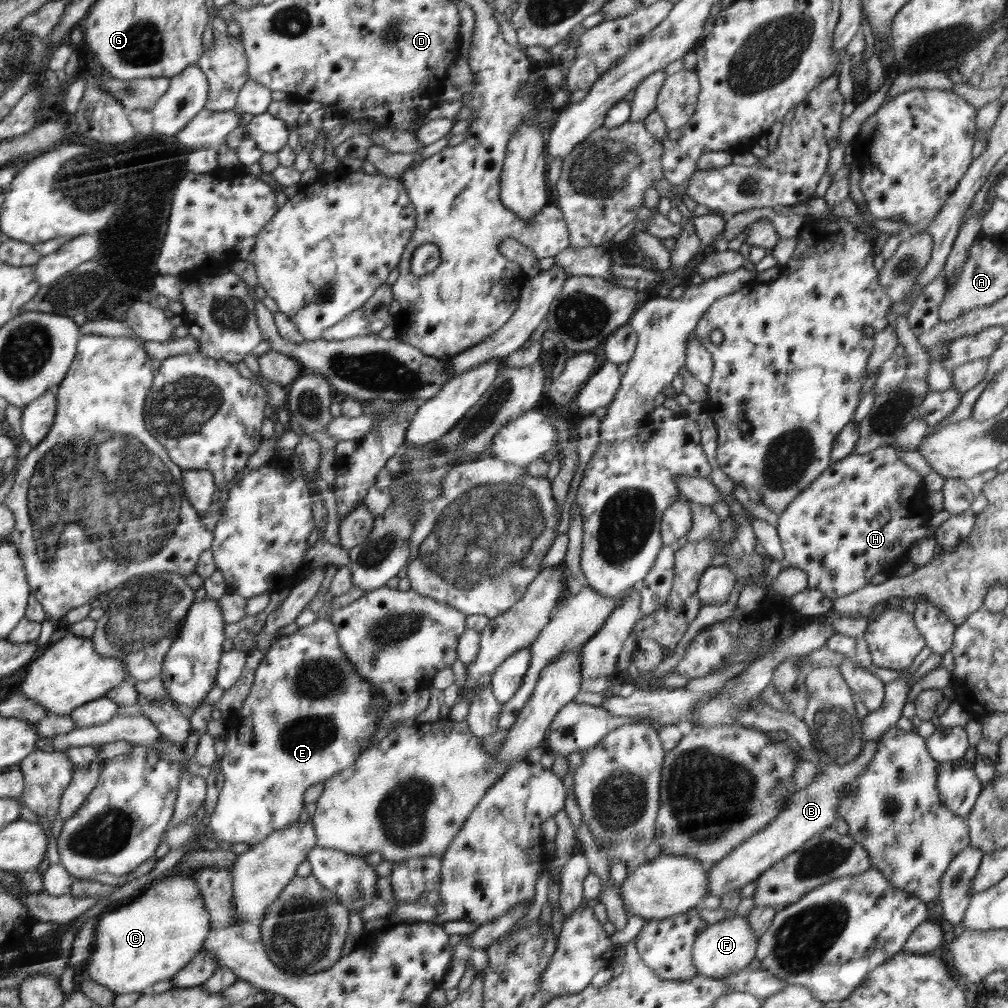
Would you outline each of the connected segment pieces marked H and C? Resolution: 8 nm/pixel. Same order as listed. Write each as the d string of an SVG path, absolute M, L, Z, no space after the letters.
M882 446L867 454L852 453L846 456L846 458L842 458L842 460L830 464L813 484L810 484L806 490L802 490L802 492L788 504L788 508L784 509L782 514L779 514L777 533L779 534L779 539L784 549L785 565L800 568L800 570L806 572L808 588L819 589L823 593L823 596L828 597L831 601L860 590L863 586L870 584L872 577L876 576L878 573L888 573L898 568L907 559L908 550L912 548L917 540L935 536L936 529L933 531L928 529L928 521L934 512L925 504L926 492L923 484L924 477L904 464L897 455L895 448L892 446Z
M193 870L188 874L178 873L159 878L152 887L142 894L139 893L128 905L99 916L96 919L94 948L90 960L85 964L85 977L117 994L143 993L149 991L155 983L171 980L185 969L202 950L213 929L210 912L206 911L205 900L202 900L194 875Z

